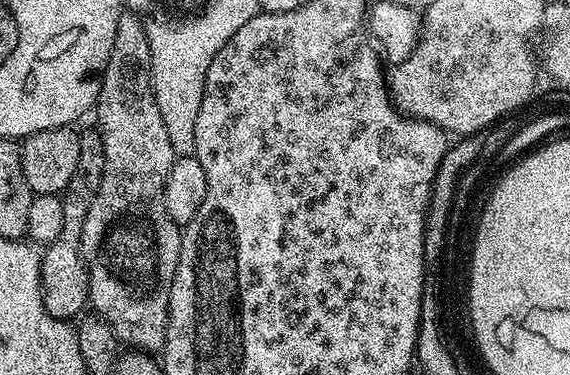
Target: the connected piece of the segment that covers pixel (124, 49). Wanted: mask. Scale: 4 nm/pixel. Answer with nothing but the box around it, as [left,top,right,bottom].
[80,16,182,354]

